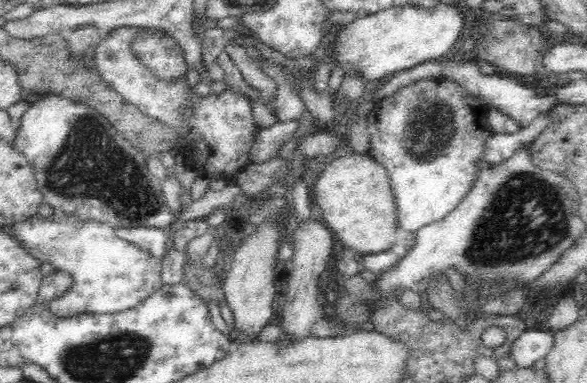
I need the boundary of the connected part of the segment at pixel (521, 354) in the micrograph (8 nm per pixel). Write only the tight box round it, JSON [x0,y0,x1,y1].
[511,323,555,367]

